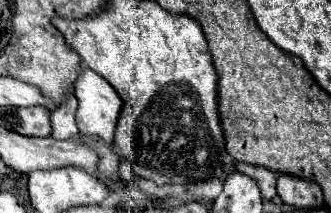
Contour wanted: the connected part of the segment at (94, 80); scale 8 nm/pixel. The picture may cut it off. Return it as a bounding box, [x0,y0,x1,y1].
[75,66,123,144]

